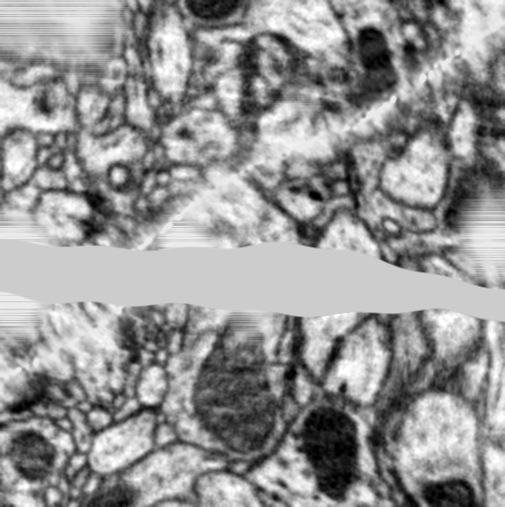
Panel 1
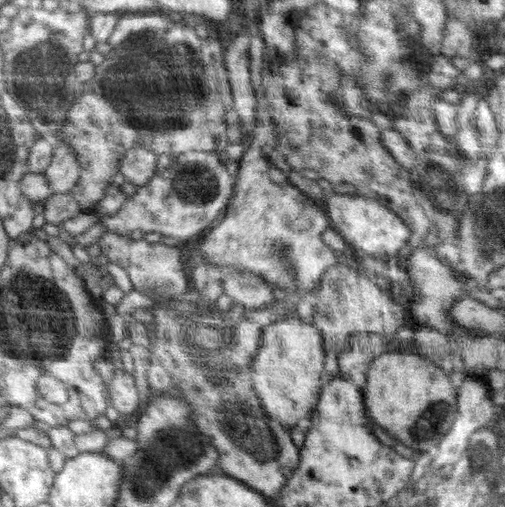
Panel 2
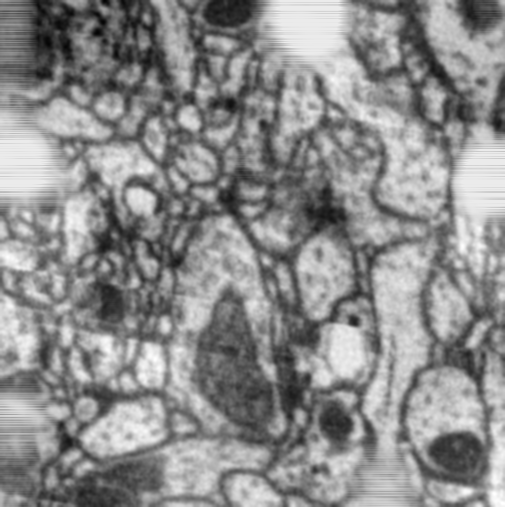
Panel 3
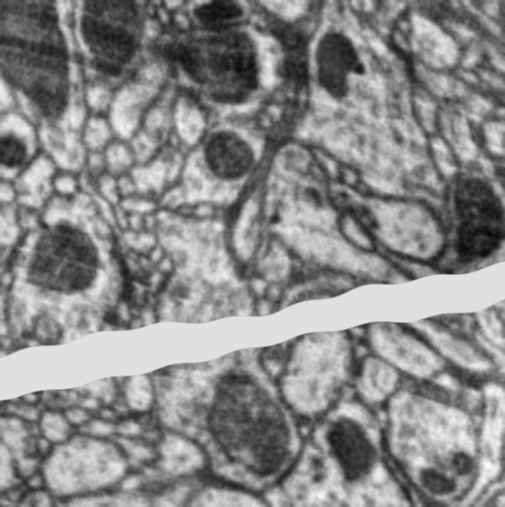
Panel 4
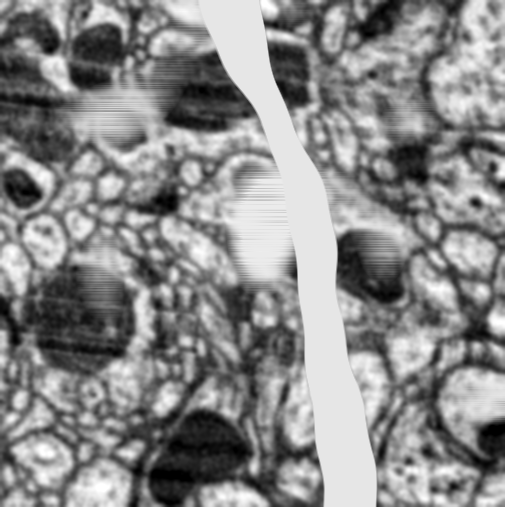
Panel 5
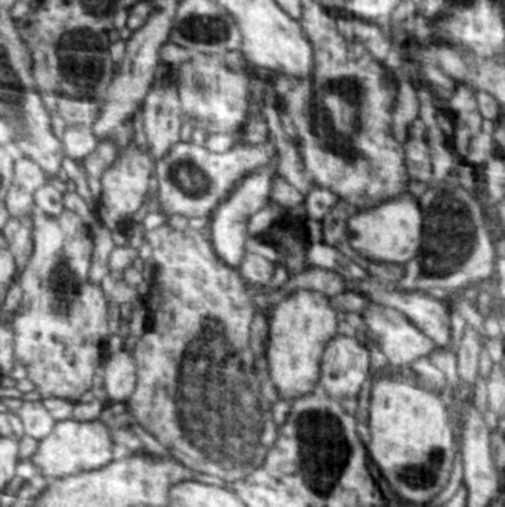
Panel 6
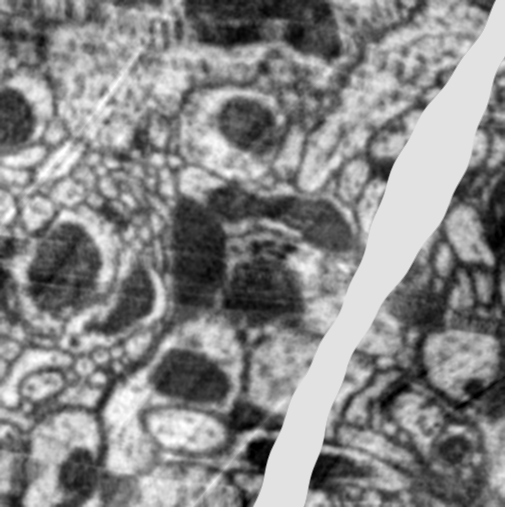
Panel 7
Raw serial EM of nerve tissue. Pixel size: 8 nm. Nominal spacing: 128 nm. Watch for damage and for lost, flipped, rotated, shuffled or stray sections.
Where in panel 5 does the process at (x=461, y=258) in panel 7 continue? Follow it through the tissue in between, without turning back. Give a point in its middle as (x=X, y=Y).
(x=473, y=254)

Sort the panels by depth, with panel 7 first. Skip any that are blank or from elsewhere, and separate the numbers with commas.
7, 5, 2, 4, 6, 1, 3

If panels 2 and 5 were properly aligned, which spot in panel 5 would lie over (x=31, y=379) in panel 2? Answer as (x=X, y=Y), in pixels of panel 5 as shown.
(x=73, y=372)

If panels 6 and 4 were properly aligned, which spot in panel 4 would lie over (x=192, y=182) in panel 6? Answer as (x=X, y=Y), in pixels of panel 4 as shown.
(x=224, y=158)

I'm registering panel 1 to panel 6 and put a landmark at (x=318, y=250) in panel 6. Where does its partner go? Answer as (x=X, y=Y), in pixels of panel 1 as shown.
(x=355, y=198)

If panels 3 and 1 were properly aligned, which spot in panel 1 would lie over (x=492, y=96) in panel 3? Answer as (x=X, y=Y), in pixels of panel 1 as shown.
(x=504, y=78)

